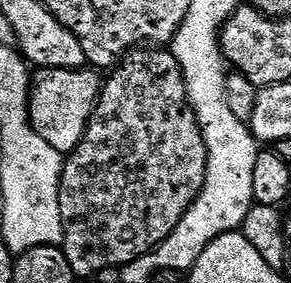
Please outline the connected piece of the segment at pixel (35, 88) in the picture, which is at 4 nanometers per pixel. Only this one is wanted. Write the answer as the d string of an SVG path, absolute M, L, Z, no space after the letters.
M88 66L83 68L36 68L31 73L28 89L28 117L33 130L42 138L46 138L46 142L50 142L54 150L62 154L74 151L86 134L86 126L92 116L92 111L96 108L96 99L100 97L101 87L101 73Z

